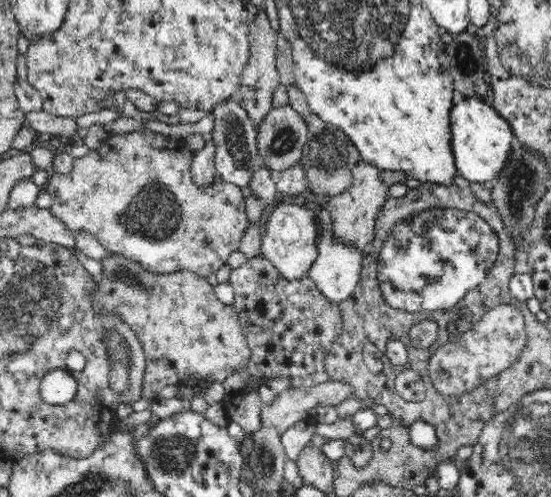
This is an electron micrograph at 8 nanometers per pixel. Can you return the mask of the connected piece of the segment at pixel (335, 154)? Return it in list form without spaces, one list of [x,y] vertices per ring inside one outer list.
[[[287,86],[289,104],[300,115],[307,125],[308,143],[304,145],[301,155],[301,166],[306,172],[308,180],[308,192],[310,195],[337,196],[351,186],[351,171],[357,165],[359,158],[358,149],[354,146],[339,126],[324,122],[318,118],[307,105],[307,98],[301,90],[295,86]]]

